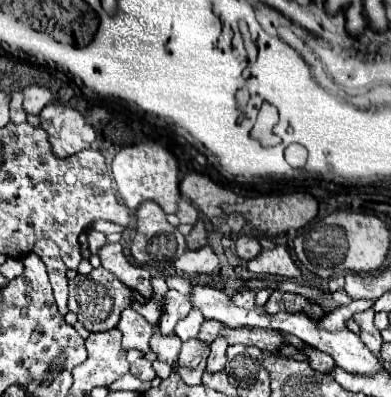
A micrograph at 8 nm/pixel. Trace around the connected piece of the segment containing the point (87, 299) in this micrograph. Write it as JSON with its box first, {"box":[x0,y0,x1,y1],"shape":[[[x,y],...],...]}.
{"box":[69,266,131,332],"shape":[[[101,266],[87,276],[77,276],[69,280],[69,310],[79,316],[79,322],[89,332],[103,332],[115,328],[119,322],[119,314],[123,312],[123,308],[131,306],[131,300],[131,290]]]}

